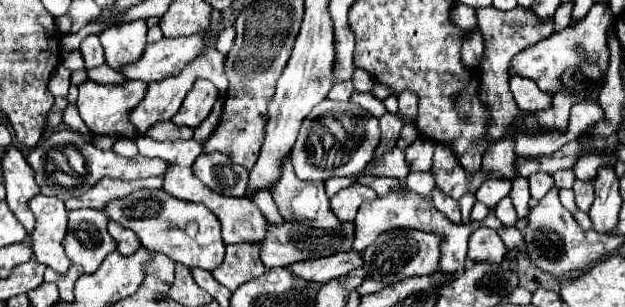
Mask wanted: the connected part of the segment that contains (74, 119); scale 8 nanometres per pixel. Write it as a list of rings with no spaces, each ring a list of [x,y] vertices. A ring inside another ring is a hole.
[[[69,103],[67,109],[63,111],[63,123],[65,123],[67,127],[79,131],[79,133],[83,133],[83,131],[87,129],[87,127],[83,127],[83,121],[81,121],[81,117],[79,117],[79,113],[77,113],[77,107],[75,107],[73,103]]]

